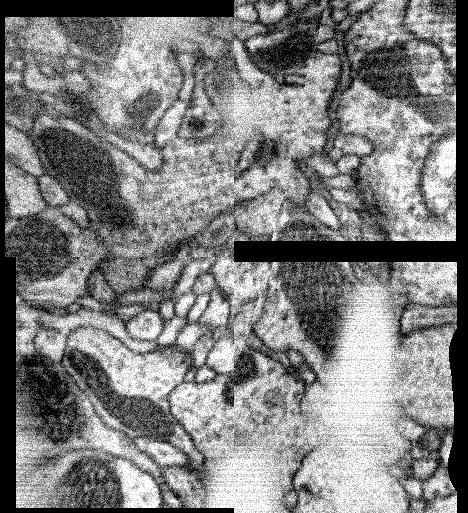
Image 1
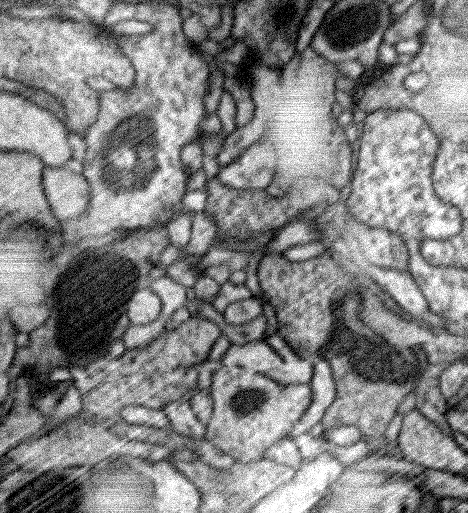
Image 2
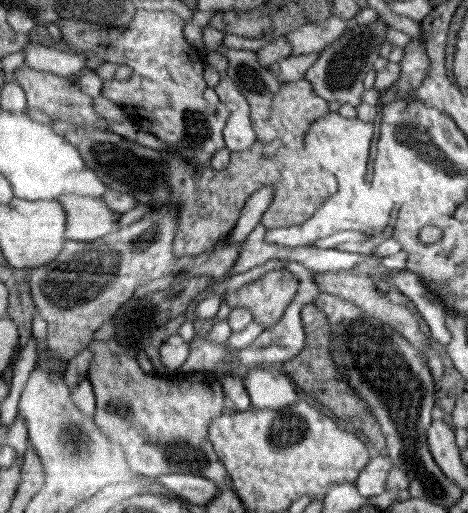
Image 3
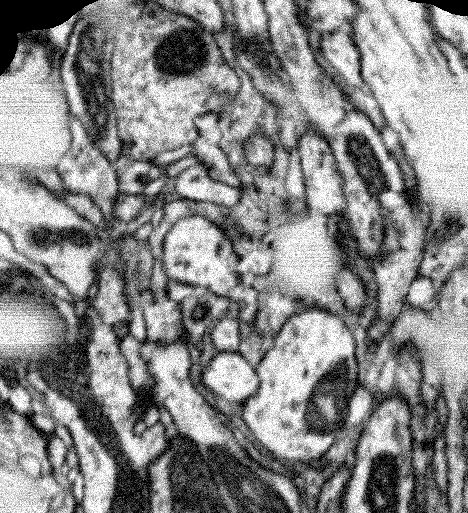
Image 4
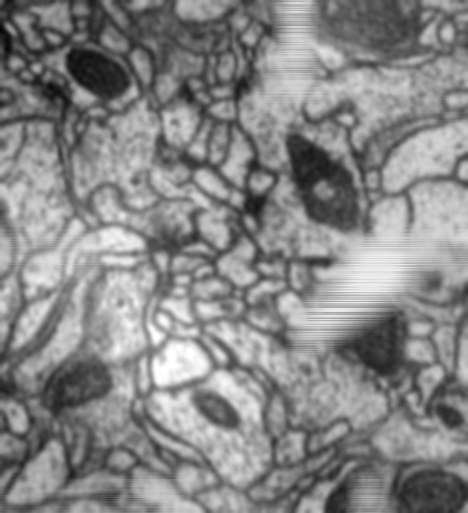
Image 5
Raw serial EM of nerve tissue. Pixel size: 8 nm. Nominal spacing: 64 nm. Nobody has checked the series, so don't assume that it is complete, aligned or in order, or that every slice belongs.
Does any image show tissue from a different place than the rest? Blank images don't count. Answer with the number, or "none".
4

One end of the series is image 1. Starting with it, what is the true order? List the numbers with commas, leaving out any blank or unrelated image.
1, 3, 5, 2

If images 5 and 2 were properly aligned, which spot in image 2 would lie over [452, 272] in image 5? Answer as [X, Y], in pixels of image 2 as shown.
[0, 238]

